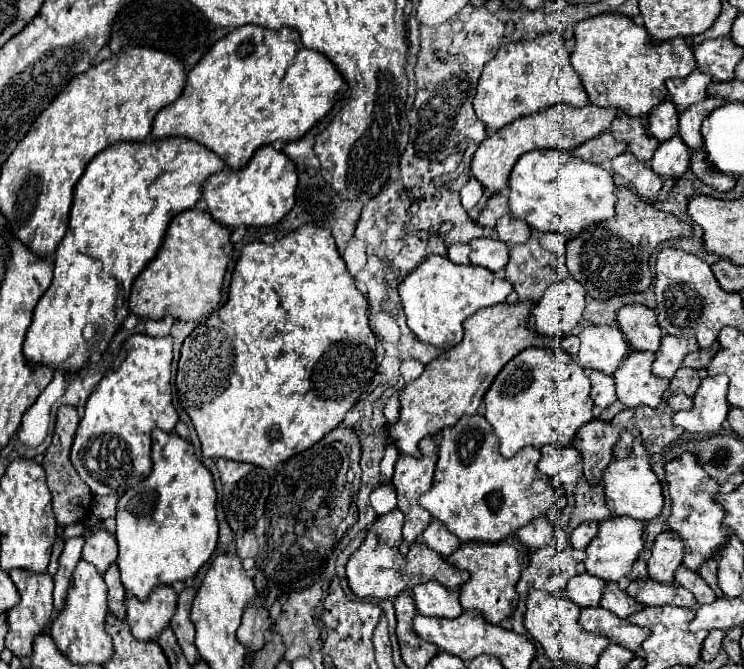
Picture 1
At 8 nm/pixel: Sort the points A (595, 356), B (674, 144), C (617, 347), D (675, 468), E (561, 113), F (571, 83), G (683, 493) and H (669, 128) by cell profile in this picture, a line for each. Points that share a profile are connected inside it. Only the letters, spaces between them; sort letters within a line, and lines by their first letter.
A C
B
D G
E
F
H

